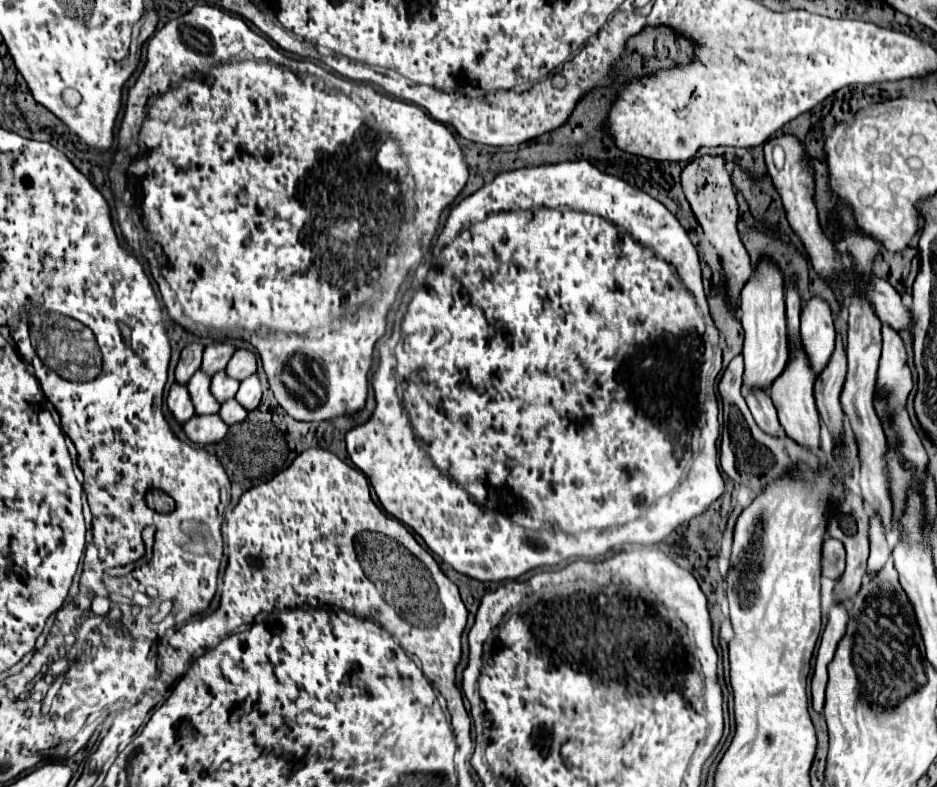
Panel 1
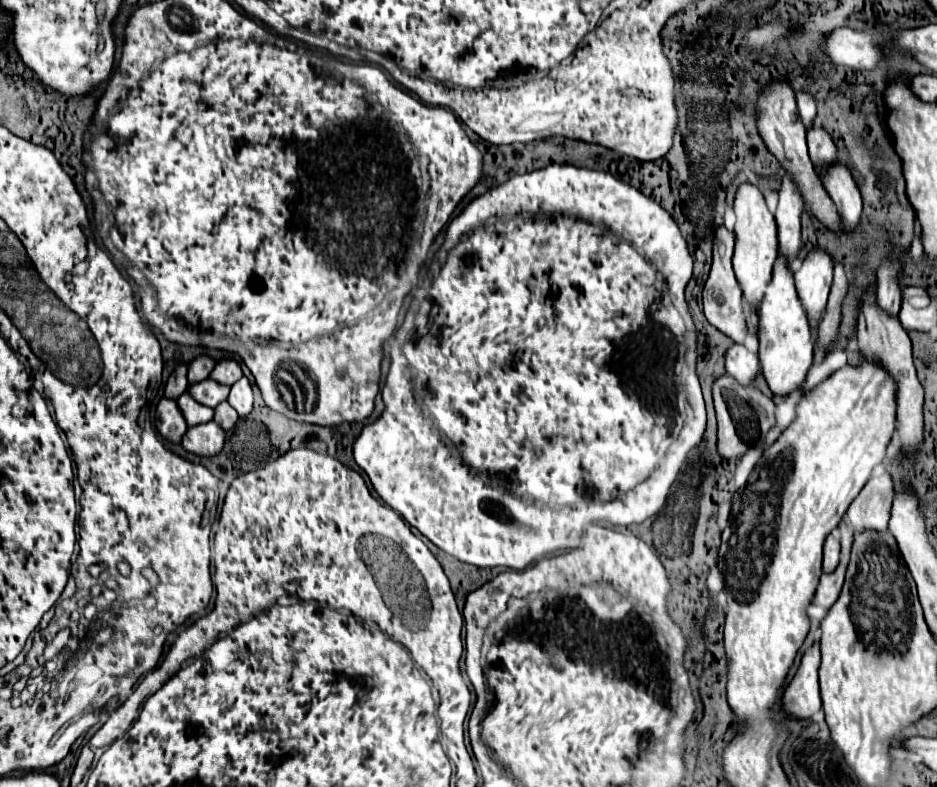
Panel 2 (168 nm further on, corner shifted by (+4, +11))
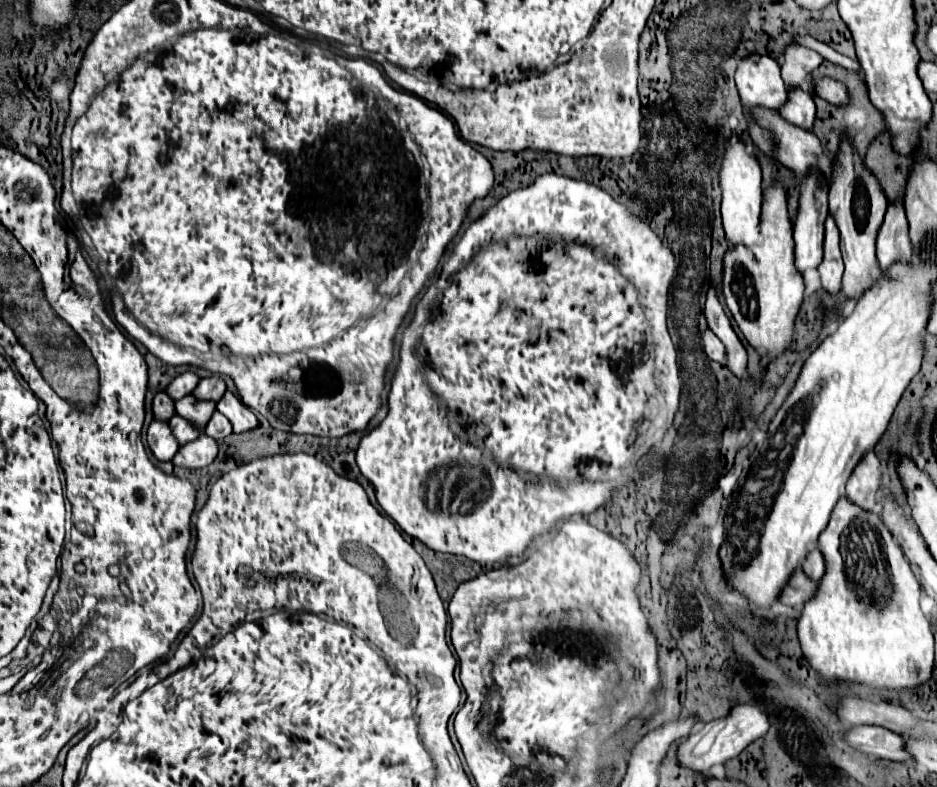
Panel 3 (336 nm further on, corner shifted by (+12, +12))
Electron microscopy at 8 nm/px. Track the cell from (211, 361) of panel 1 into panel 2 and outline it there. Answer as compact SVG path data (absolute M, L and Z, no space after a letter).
M197 355L191 363L189 363L189 383L199 383L203 379L207 379L215 367L215 359L211 355Z

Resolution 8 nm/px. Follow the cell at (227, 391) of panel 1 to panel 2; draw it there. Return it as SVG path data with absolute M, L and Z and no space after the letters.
M205 379L197 385L189 385L189 393L195 401L199 401L207 407L217 407L221 401L227 399L229 387L217 385L217 381L213 381L213 379Z

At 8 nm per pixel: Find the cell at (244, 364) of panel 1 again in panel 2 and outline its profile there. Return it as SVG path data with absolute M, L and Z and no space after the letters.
M221 359L215 365L215 369L211 373L211 379L219 381L223 385L233 385L235 381L241 379L241 375L243 375L243 371L241 371L241 365L239 365L237 359Z

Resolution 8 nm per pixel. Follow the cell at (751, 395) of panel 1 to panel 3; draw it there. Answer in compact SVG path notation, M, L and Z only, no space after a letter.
M707 328L703 334L701 334L701 342L703 342L703 350L705 354L715 360L715 362L725 362L725 346L721 344L721 340Z

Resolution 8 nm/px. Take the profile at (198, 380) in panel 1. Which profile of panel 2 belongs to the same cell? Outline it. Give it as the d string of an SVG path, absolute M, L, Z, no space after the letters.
M187 391L177 399L177 405L179 405L179 409L181 409L181 413L183 413L189 427L201 425L201 423L207 423L207 421L213 419L213 409L193 401L193 397L189 397Z

